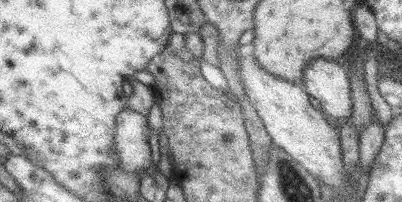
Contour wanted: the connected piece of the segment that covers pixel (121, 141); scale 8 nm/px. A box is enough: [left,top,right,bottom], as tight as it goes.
[113,106,152,174]

